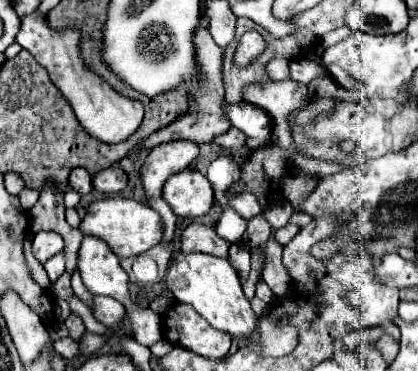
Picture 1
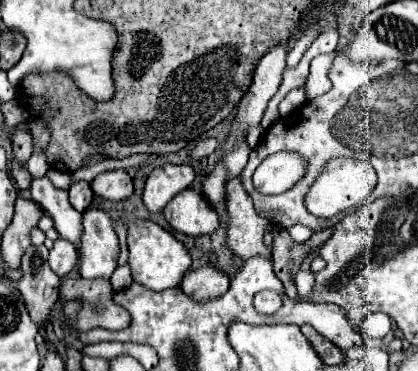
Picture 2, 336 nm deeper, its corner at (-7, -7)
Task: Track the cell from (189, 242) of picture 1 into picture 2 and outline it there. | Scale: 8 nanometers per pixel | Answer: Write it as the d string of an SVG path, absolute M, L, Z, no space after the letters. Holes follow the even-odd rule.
M204 264L196 270L190 270L180 282L180 288L194 300L206 300L206 298L220 296L228 290L228 286L230 286L228 274L212 264Z

